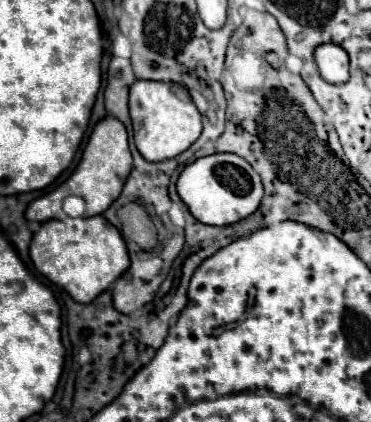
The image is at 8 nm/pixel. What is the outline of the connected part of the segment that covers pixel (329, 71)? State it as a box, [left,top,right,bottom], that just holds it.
[314,43,350,85]

